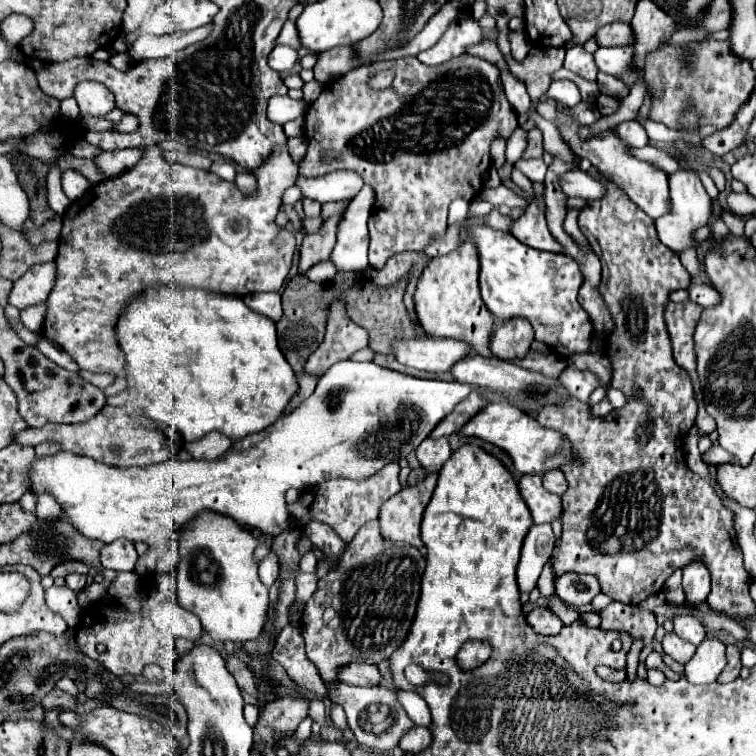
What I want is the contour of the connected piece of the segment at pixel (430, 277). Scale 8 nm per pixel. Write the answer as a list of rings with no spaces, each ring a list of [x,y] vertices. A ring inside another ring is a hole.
[[[464,242],[456,252],[430,260],[422,276],[418,278],[414,292],[414,306],[416,306],[416,316],[420,316],[422,332],[426,336],[462,340],[470,344],[480,356],[492,358],[488,340],[492,334],[494,316],[488,312],[488,308],[484,308],[484,302],[480,300],[478,256],[472,244]]]

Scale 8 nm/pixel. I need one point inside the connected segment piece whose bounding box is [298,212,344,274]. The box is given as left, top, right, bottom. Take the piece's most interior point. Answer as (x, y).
(316, 247)

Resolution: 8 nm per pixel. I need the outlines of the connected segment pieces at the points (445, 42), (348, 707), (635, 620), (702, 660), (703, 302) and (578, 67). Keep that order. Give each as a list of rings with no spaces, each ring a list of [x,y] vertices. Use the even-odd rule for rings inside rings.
[[[466,10],[458,14],[458,18],[450,24],[450,28],[444,32],[444,36],[426,52],[418,54],[418,60],[426,66],[438,66],[442,62],[452,60],[454,56],[460,56],[466,46],[476,44],[482,40],[478,20],[474,20]]]
[[[328,682],[326,684],[328,696],[330,700],[336,700],[336,704],[340,704],[346,712],[348,718],[348,726],[354,734],[354,738],[368,748],[376,748],[376,750],[392,750],[400,736],[414,726],[414,722],[406,716],[404,708],[396,702],[396,696],[392,690],[382,688],[382,686],[372,686],[372,688],[360,688],[360,686],[348,686],[344,682]],[[374,710],[374,712],[372,712]],[[380,710],[384,712],[384,716],[380,718]]]
[[[610,602],[602,612],[600,612],[600,628],[604,630],[624,630],[624,632],[630,632],[632,638],[642,638],[644,644],[650,644],[652,638],[654,638],[654,632],[656,632],[656,618],[652,612],[640,608],[640,606],[626,606],[626,604],[620,604],[620,602]]]
[[[706,636],[696,648],[692,660],[686,662],[684,676],[692,684],[710,684],[716,682],[720,672],[726,666],[726,644],[714,636]]]
[[[691,283],[687,291],[689,298],[692,298],[694,302],[698,302],[700,306],[704,306],[704,308],[714,306],[714,302],[718,302],[718,294],[710,285]]]
[[[572,46],[572,48],[566,48],[566,60],[564,60],[564,68],[566,70],[572,70],[576,72],[578,76],[586,78],[586,80],[596,80],[596,64],[592,60],[592,54],[584,52],[582,46]]]

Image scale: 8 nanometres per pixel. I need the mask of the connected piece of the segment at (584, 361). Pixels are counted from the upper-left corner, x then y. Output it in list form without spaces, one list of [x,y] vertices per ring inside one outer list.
[[[572,354],[568,358],[568,366],[574,366],[578,370],[590,370],[590,372],[594,372],[594,374],[600,376],[600,380],[602,380],[604,386],[610,384],[612,368],[610,368],[608,358],[602,356],[602,354]]]

